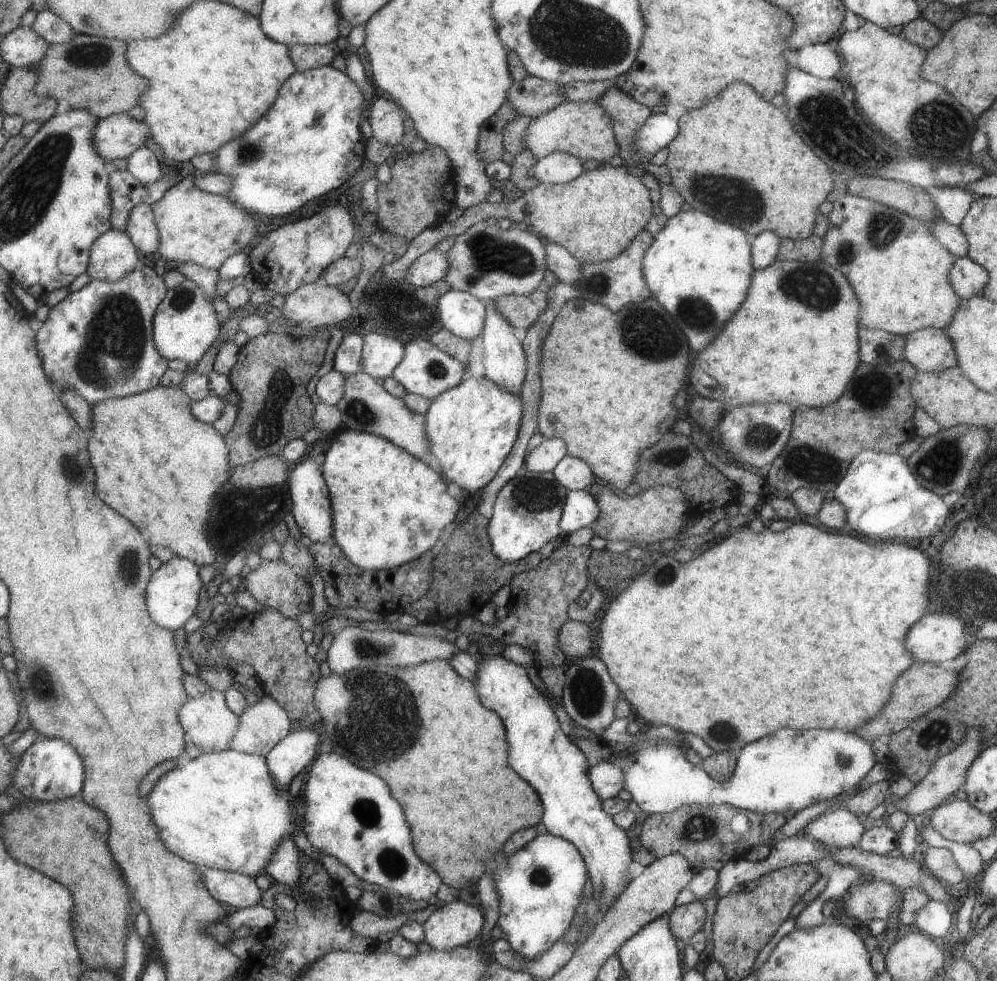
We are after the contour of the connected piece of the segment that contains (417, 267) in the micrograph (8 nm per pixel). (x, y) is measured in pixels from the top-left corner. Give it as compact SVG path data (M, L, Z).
M431 249L410 266L405 280L408 280L412 286L425 287L443 279L448 266L446 253L439 249Z

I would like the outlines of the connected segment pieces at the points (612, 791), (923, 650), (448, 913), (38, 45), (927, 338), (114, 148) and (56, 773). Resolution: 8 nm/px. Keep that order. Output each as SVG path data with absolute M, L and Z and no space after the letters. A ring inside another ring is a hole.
M602 761L591 767L590 777L593 788L601 800L614 798L625 788L623 770L611 761Z
M928 612L912 627L912 636L908 636L906 648L913 654L915 662L946 662L964 652L964 634L966 624L960 616L948 612Z
M459 898L444 904L423 923L424 941L441 951L466 946L481 934L484 915Z
M20 27L11 32L1 44L4 58L11 64L12 69L18 67L37 68L46 58L52 46L46 38L40 36L34 27Z
M926 327L904 338L904 360L922 372L946 371L958 365L956 344L945 330Z
M116 113L100 120L95 145L100 154L112 162L120 158L129 159L145 146L148 136L151 137L151 128L144 120L138 121L129 113Z
M47 737L31 746L24 754L14 786L30 800L65 801L85 789L87 781L85 760L76 746L68 741Z

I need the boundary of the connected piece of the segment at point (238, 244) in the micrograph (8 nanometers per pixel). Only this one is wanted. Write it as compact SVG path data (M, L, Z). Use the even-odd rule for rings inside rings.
M184 178L172 185L162 199L152 206L159 232L158 254L170 262L195 262L219 270L220 264L234 252L239 253L256 236L258 222L226 195L217 195L200 190L192 184L192 178Z

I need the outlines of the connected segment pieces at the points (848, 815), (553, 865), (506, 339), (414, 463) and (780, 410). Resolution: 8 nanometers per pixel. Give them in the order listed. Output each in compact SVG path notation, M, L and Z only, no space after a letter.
M846 809L812 819L806 826L808 837L829 847L858 847L866 830L858 816Z
M543 830L536 836L536 840L532 840L532 844L526 844L510 858L500 854L496 856L496 860L492 860L489 874L494 876L500 898L500 917L497 924L500 924L504 932L503 938L510 943L514 952L520 953L525 959L539 957L568 932L580 904L582 888L588 878L586 865L586 861L582 860L581 852L572 841Z
M487 301L487 318L482 340L485 346L484 374L502 388L520 395L527 374L527 357L521 342L514 334L511 322L497 309L494 301Z
M343 428L326 452L322 469L331 493L333 538L360 568L393 569L418 559L438 542L444 526L456 518L458 502L446 492L446 484L440 482L441 474L426 466L426 460L412 456L385 438Z
M766 403L738 405L726 407L724 424L720 424L721 443L732 452L733 462L746 464L756 468L758 472L765 472L778 454L782 454L784 447L791 440L794 424L795 408L786 403Z

